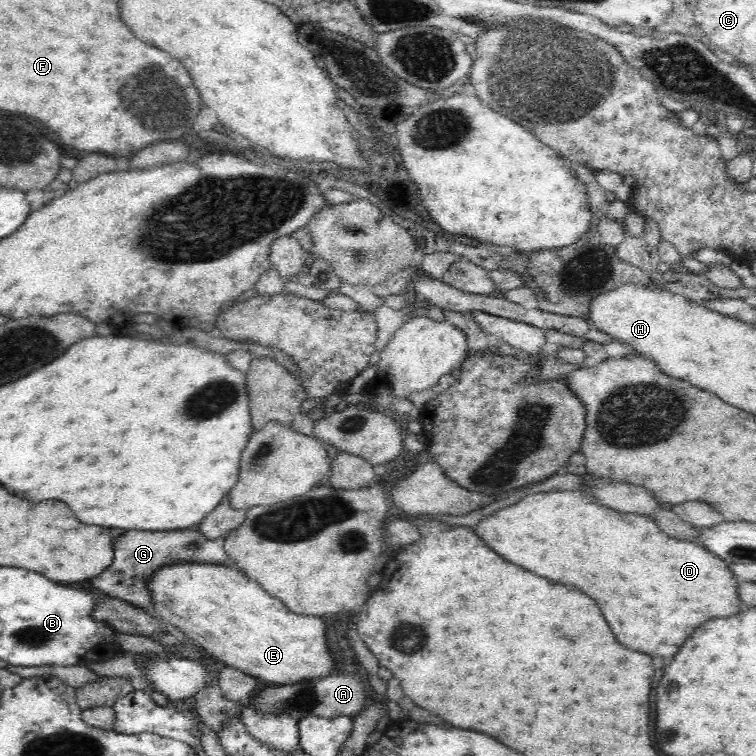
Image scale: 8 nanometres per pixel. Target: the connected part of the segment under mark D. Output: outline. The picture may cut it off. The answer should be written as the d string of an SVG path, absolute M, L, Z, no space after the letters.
M582 489L536 491L535 493L524 495L522 500L502 507L500 510L482 518L473 527L473 533L478 538L481 538L481 541L488 548L492 548L494 552L498 552L506 560L510 560L510 562L514 562L514 564L518 564L518 566L522 566L526 570L532 570L534 574L540 574L544 578L550 578L554 582L566 584L570 590L580 590L580 592L588 594L600 606L602 614L604 614L604 618L608 622L608 626L612 628L614 636L618 638L618 642L622 646L628 646L632 650L644 650L646 654L652 654L652 656L674 656L676 650L680 650L684 638L688 638L688 634L692 634L692 630L696 630L696 626L700 626L700 622L706 622L706 620L712 620L712 618L720 618L720 614L734 615L747 610L745 606L742 606L742 601L738 599L737 590L739 582L734 579L734 575L732 575L729 568L729 562L722 560L712 551L702 546L702 544L672 538L660 528L658 521L652 515L614 509L614 507L604 505L596 495L586 493Z

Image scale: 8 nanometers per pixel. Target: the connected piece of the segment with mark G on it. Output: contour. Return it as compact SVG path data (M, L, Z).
M189 529L158 531L168 534L152 534L144 530L126 530L122 536L114 540L114 552L112 562L100 576L88 580L92 582L92 588L108 594L108 597L120 599L130 605L140 607L142 610L151 609L153 597L150 589L151 581L164 566L170 564L216 564L228 566L230 557L225 549L225 536L208 538L202 531Z

